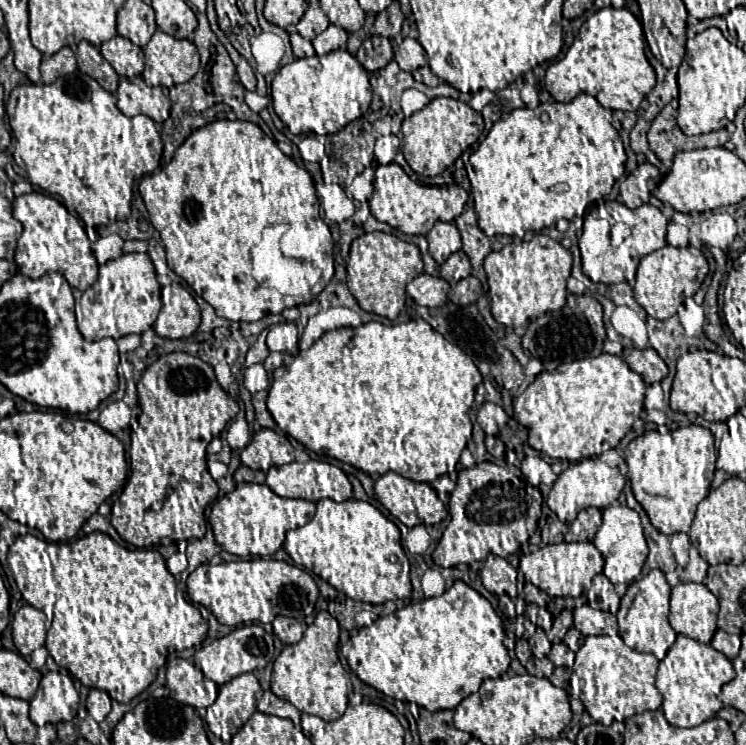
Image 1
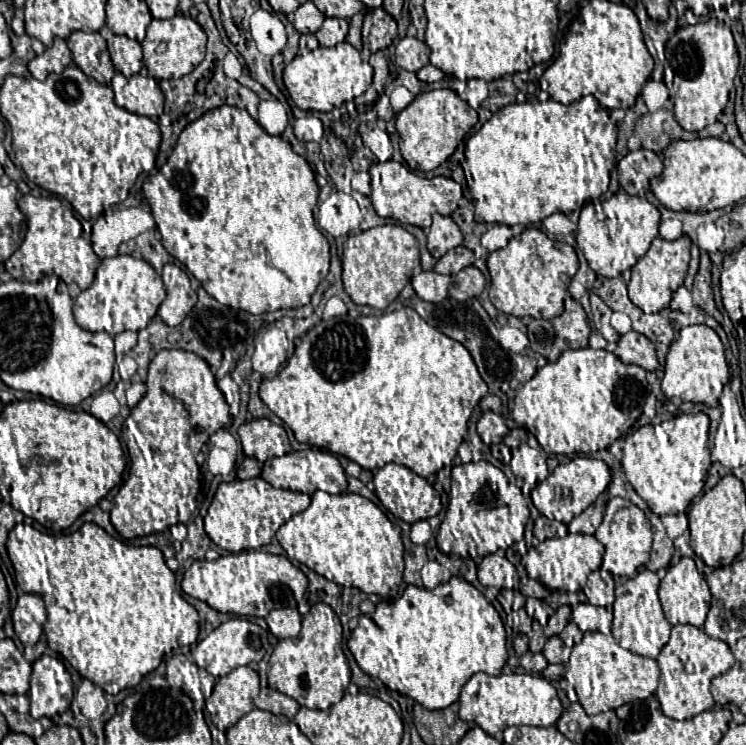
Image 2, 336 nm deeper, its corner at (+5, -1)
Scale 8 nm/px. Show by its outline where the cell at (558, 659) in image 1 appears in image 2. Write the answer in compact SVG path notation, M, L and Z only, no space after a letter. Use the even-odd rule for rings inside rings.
M549 637L547 643L545 643L545 649L543 649L543 655L550 664L557 664L568 662L571 649L563 645L563 641L559 637Z

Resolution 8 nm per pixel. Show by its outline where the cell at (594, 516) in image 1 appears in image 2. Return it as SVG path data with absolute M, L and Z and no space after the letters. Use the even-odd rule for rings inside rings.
M599 497L591 507L587 507L581 515L577 515L569 525L569 533L587 533L593 535L595 529L601 525L605 515L605 497Z

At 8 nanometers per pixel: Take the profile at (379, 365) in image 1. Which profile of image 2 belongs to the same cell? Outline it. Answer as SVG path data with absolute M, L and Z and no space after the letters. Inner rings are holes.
M401 307L397 311L391 311L383 317L339 317L339 319L329 319L329 321L319 321L317 325L313 325L299 341L295 347L295 353L291 355L291 359L287 361L287 365L281 369L281 373L275 379L263 379L259 395L263 399L263 403L287 425L291 427L295 439L299 443L307 443L319 449L327 449L329 453L337 453L343 455L351 461L355 461L357 465L361 465L363 469L375 471L381 469L387 463L397 463L397 465L405 465L409 467L413 473L417 473L419 477L429 477L445 467L452 465L459 445L463 443L463 437L467 433L467 421L475 409L475 405L487 395L487 383L481 379L469 351L455 339L449 339L447 335L443 335L441 331L437 331L435 327L427 325L415 309L411 307Z

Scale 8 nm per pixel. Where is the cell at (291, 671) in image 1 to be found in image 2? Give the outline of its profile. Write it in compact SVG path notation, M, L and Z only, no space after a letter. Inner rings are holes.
M313 605L303 617L303 629L293 639L283 639L271 653L269 659L269 687L295 699L307 709L329 709L339 703L347 685L351 682L351 671L347 657L341 649L343 628L339 617L327 605Z

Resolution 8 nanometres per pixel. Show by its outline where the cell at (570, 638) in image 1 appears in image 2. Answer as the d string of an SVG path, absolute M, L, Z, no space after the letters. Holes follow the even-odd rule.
M571 621L571 623L559 633L559 637L561 637L561 641L563 641L567 647L573 647L573 645L583 637L583 633L581 633L581 629Z

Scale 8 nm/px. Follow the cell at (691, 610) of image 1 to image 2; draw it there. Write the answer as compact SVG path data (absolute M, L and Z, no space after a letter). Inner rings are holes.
M683 557L677 565L667 569L667 573L665 573L665 577L661 579L661 585L659 585L659 599L661 599L661 605L663 605L665 617L671 625L687 623L687 625L695 625L699 629L703 627L705 617L709 613L709 605L711 605L711 593L709 593L707 581L697 571L693 559Z

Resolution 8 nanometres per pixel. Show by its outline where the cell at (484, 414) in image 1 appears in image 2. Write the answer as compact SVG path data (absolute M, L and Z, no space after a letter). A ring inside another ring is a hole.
M485 411L477 421L477 431L485 445L493 445L493 443L503 441L503 437L509 433L509 427L505 425L501 415L497 415L493 411Z

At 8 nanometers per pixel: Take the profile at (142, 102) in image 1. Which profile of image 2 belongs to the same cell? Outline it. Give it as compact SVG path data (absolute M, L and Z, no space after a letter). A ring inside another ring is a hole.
M116 73L111 80L116 105L151 119L157 119L163 113L163 93L153 77L137 73L127 79Z

